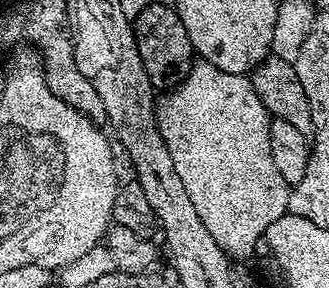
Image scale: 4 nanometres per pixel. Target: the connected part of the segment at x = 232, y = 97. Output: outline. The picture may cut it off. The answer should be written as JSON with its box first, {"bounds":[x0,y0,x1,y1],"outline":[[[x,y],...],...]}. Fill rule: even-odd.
{"bounds":[156,63,291,258],"outline":[[[205,63],[195,64],[188,76],[163,97],[166,98],[163,101],[161,98],[156,105],[158,130],[168,147],[168,155],[172,155],[172,167],[176,167],[184,191],[188,191],[188,199],[192,199],[192,207],[196,207],[196,215],[200,215],[208,231],[212,231],[212,239],[216,239],[231,258],[249,258],[266,229],[288,211],[291,186],[280,176],[280,171],[276,171],[276,163],[272,163],[272,115],[264,103],[260,103],[243,74],[220,71],[215,65]]]}

